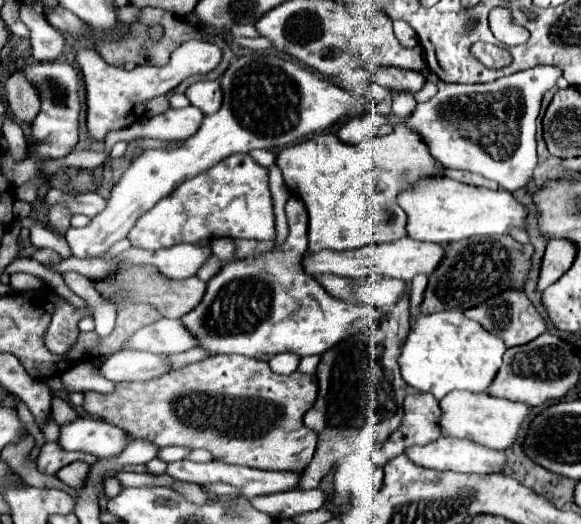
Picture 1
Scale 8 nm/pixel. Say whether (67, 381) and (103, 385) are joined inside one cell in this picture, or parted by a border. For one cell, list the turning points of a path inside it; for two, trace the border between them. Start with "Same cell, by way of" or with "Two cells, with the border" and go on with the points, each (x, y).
Same cell, by way of (85, 383)

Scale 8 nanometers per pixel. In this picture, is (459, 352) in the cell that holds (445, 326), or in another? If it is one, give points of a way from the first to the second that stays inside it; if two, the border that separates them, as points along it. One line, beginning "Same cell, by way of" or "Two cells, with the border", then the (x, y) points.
Same cell, by way of (452, 339)

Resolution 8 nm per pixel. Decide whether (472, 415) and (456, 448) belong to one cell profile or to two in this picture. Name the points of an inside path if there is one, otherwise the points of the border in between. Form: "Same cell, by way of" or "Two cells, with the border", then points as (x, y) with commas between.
Two cells, with the border (445, 436), (457, 437), (458, 439), (469, 439), (470, 441), (478, 442), (480, 445), (483, 445), (484, 447), (489, 447), (490, 449), (505, 450)

